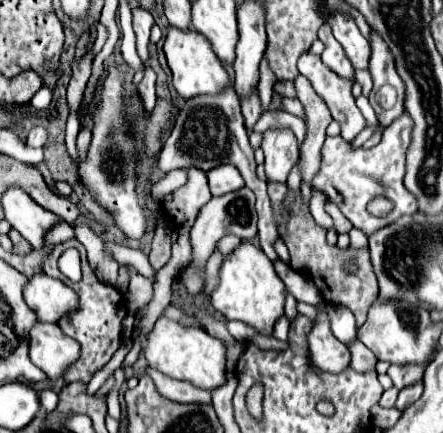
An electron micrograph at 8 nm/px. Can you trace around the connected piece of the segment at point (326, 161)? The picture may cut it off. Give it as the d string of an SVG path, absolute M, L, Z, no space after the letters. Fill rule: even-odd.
M402 114L392 126L388 126L382 132L380 144L376 144L370 150L364 150L364 148L352 150L350 144L342 140L342 136L328 136L322 146L322 164L320 164L318 176L314 176L314 188L324 192L340 208L340 212L356 228L364 230L368 236L376 232L378 228L394 222L402 214L414 214L418 210L418 202L414 200L414 194L408 192L404 186L404 172L406 172L404 162L406 162L406 150L412 140L412 126L414 122L410 120L410 116ZM376 196L384 196L392 200L394 208L390 214L382 218L368 214L366 206ZM334 198L340 198L340 200L334 200Z

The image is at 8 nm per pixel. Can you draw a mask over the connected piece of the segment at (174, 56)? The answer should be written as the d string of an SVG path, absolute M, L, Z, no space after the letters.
M170 28L166 42L164 42L164 54L166 54L168 66L172 70L172 86L184 100L200 96L200 94L224 92L226 84L230 84L228 72L224 70L224 66L212 52L210 42L204 36L200 36L196 30L182 32L178 28Z

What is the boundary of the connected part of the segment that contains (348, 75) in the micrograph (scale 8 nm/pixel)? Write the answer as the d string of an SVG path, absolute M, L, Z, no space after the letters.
M322 24L318 38L326 44L326 48L322 52L322 62L338 76L342 76L346 80L354 80L354 68L352 68L350 60L346 60L346 54L342 52L342 46L338 44L338 40L334 40L328 24Z

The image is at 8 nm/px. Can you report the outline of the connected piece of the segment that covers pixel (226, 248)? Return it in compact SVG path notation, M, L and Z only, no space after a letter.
M224 236L224 238L218 242L218 250L222 252L222 256L228 256L238 244L240 244L240 238L238 238L238 236Z

